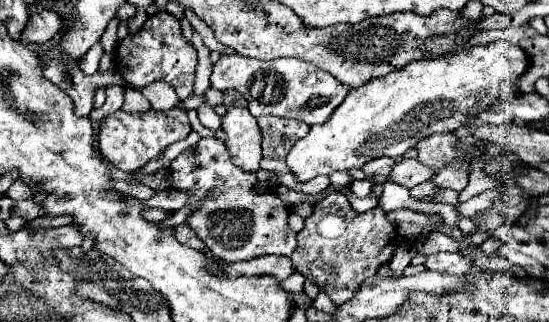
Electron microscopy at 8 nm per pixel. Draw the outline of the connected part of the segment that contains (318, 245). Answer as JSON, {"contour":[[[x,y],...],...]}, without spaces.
{"contour":[[[331,192],[319,204],[315,204],[313,216],[305,218],[305,228],[297,234],[297,248],[291,254],[293,268],[305,278],[325,288],[335,304],[343,304],[353,296],[361,282],[375,276],[379,266],[389,264],[395,250],[405,242],[399,236],[397,226],[387,220],[385,212],[367,210],[355,212],[341,192]]]}

